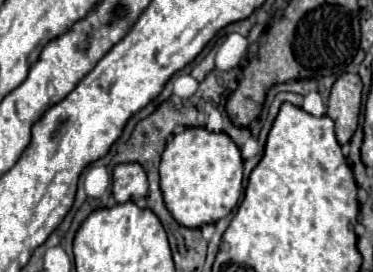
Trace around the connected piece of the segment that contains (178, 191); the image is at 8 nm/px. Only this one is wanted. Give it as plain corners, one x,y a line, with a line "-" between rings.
185,128
181,134
175,134
161,156
161,192
167,208
171,210
173,218
181,226
199,228
209,222
217,222
231,214
241,198
241,180
243,180
243,158
237,144
225,132
209,132
205,128

